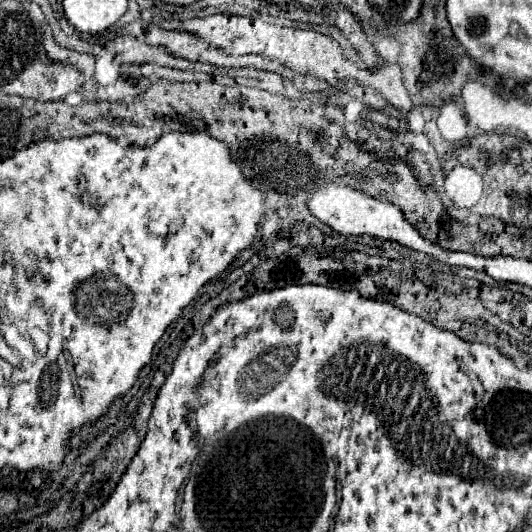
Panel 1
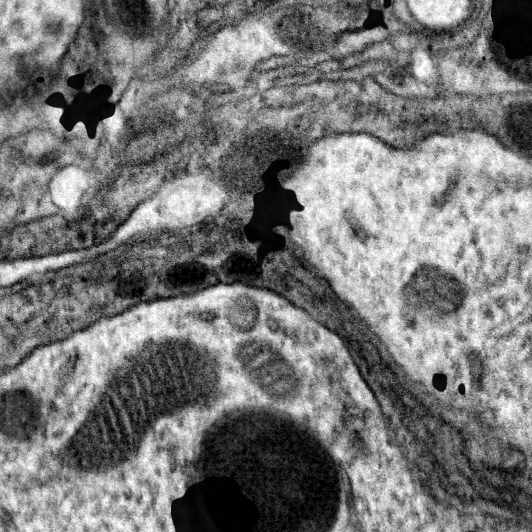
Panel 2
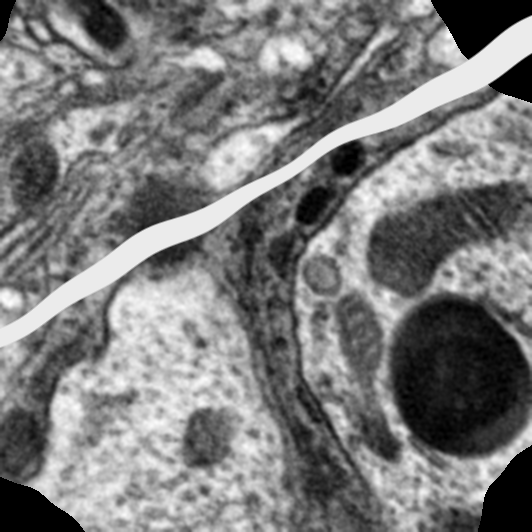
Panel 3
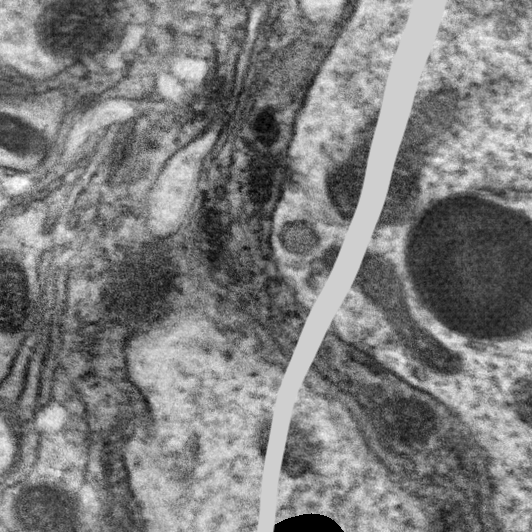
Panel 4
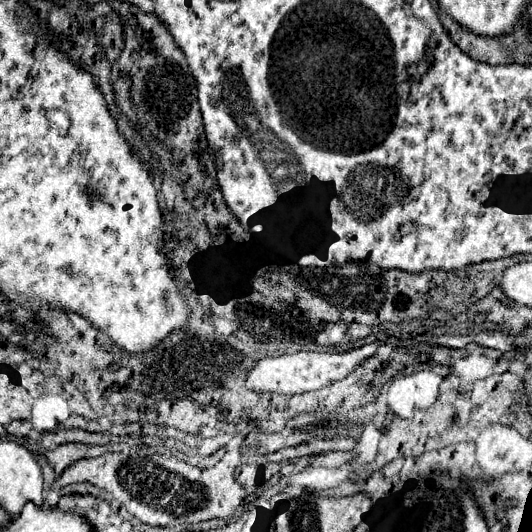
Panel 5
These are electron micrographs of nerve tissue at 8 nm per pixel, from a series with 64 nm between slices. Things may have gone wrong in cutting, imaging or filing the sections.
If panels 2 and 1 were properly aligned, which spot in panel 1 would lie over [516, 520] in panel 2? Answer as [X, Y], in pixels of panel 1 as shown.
[15, 520]

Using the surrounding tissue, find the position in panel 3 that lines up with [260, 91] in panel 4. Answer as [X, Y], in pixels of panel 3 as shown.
[349, 111]

